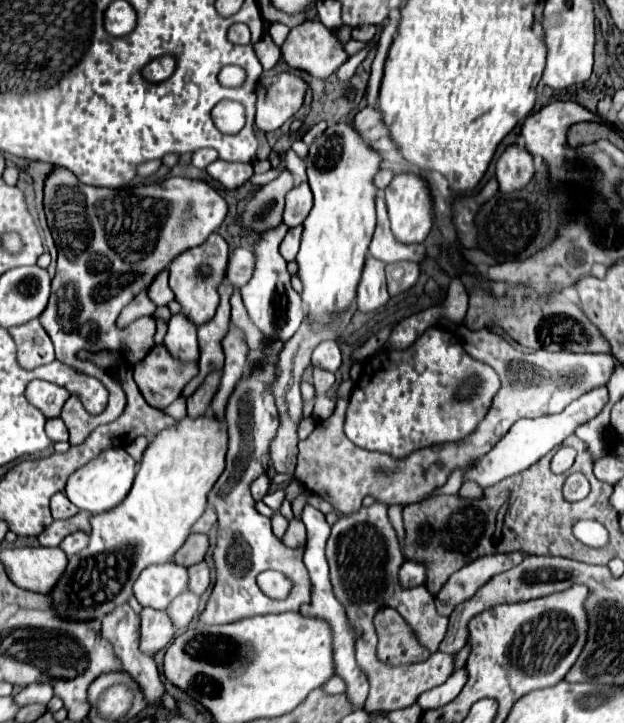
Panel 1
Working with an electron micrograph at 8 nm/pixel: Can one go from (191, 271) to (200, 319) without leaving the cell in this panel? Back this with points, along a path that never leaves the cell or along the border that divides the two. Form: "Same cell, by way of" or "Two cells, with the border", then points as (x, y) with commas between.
Same cell, by way of (190, 301)

